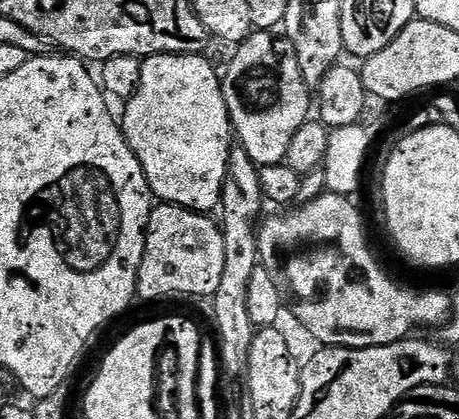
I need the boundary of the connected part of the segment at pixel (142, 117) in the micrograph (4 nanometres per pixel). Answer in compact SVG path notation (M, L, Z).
M159 53L140 63L136 94L127 98L124 137L144 168L153 198L211 214L220 204L234 144L221 74L199 53Z

